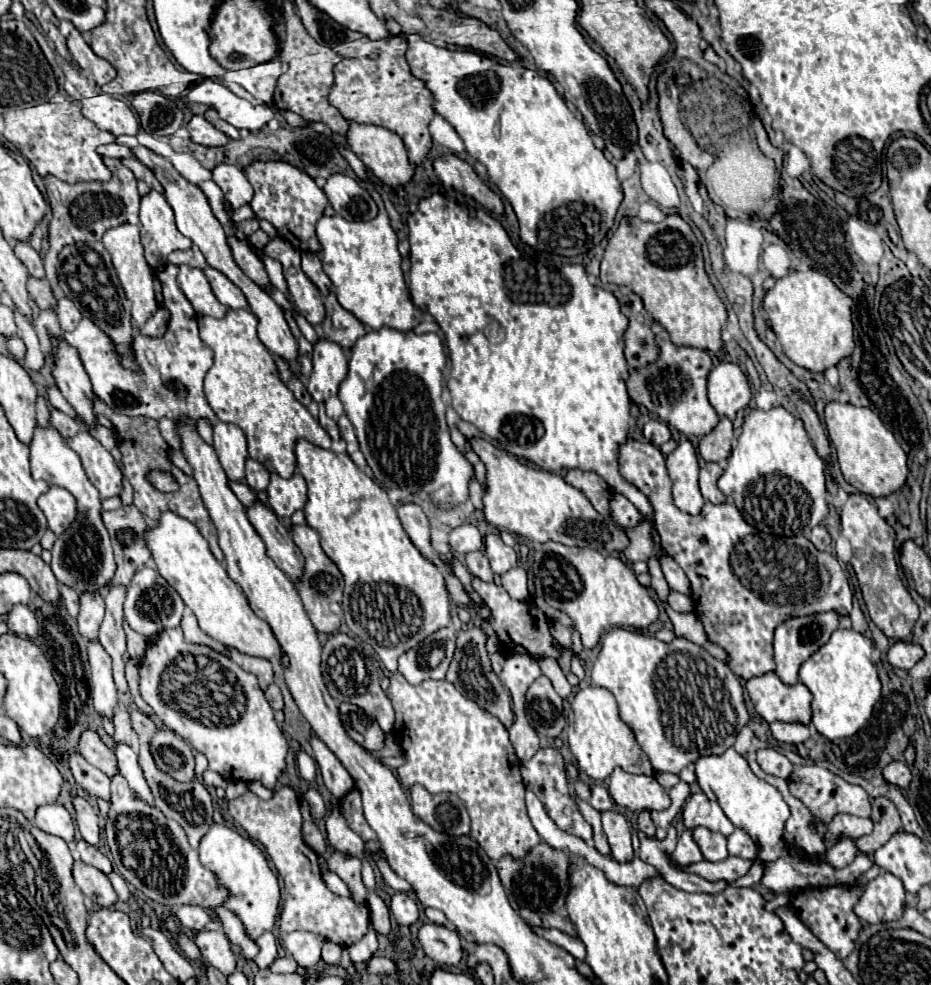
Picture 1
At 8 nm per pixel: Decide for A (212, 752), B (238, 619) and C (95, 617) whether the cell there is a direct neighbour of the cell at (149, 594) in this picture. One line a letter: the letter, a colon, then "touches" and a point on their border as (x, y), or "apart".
A: touches (164, 628)
B: touches (172, 587)
C: apart

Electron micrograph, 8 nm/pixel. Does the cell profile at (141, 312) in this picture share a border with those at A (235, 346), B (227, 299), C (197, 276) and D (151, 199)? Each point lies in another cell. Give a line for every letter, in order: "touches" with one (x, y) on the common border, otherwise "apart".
A: apart
B: apart
C: apart
D: touches (143, 249)

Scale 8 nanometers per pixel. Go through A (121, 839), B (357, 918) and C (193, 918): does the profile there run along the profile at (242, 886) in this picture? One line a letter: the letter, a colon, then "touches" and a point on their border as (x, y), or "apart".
A: touches (228, 895)
B: touches (254, 841)
C: apart

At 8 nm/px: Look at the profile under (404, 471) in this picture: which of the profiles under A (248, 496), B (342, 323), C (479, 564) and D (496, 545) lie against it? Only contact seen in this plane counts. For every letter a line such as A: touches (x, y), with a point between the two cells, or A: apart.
A: apart
B: touches (358, 339)
C: apart
D: apart

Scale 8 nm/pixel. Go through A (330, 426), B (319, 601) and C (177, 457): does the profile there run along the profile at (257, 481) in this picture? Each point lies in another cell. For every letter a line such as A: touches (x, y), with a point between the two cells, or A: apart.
A: apart
B: apart
C: apart

